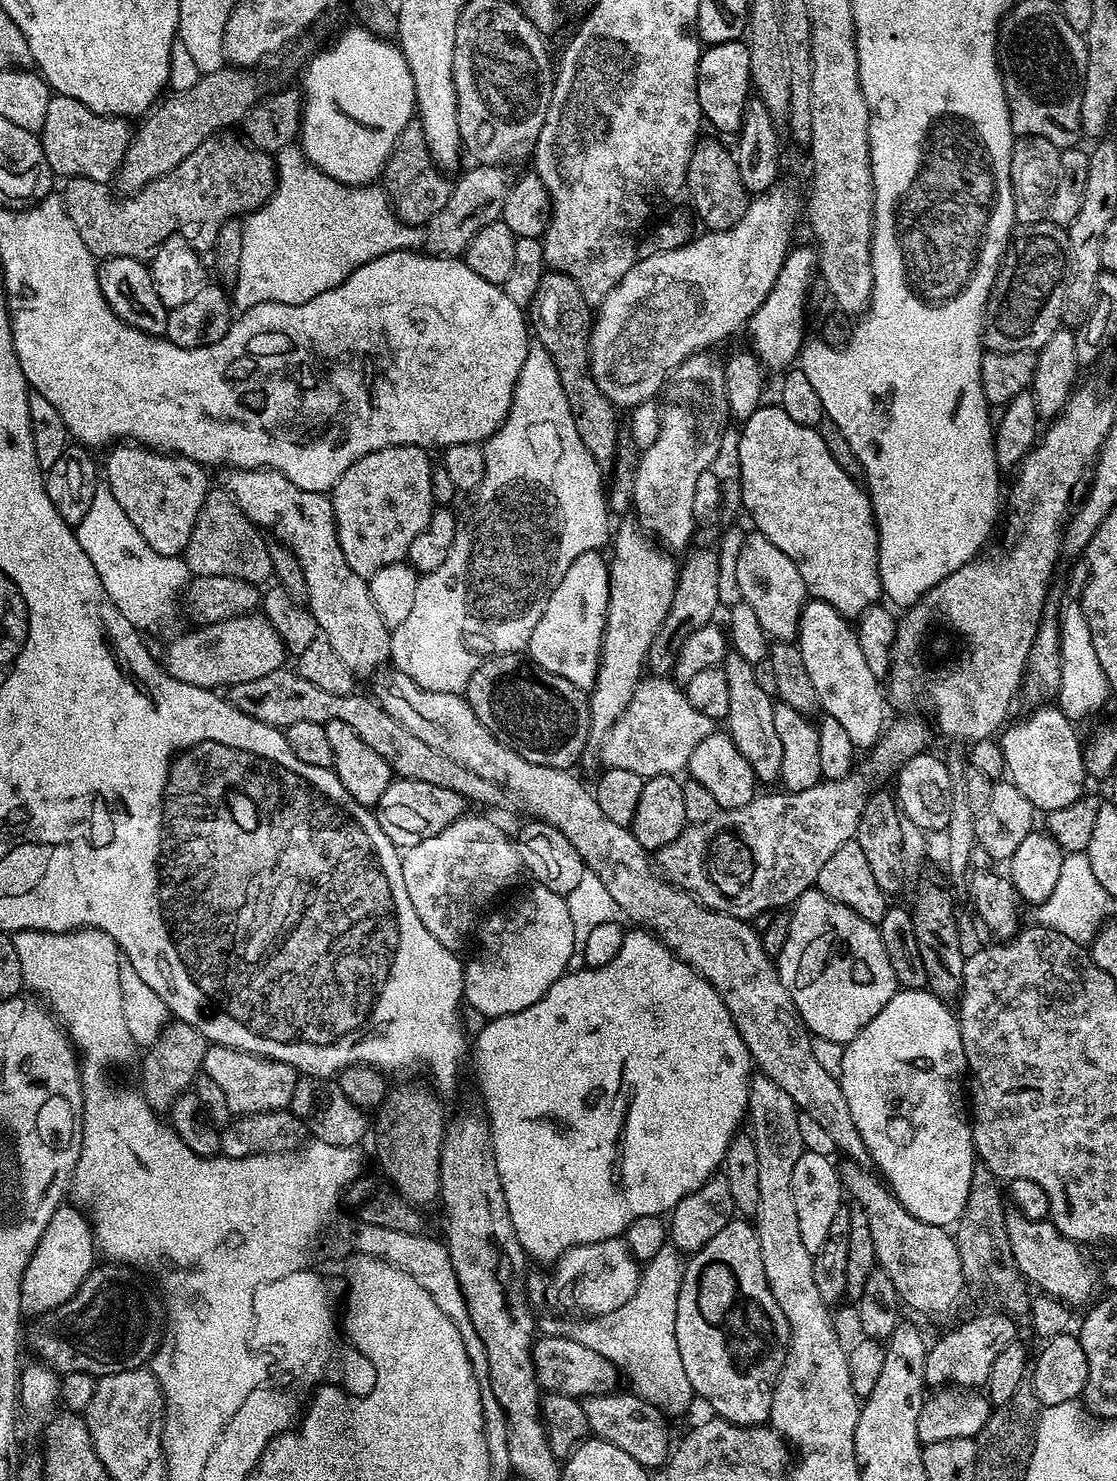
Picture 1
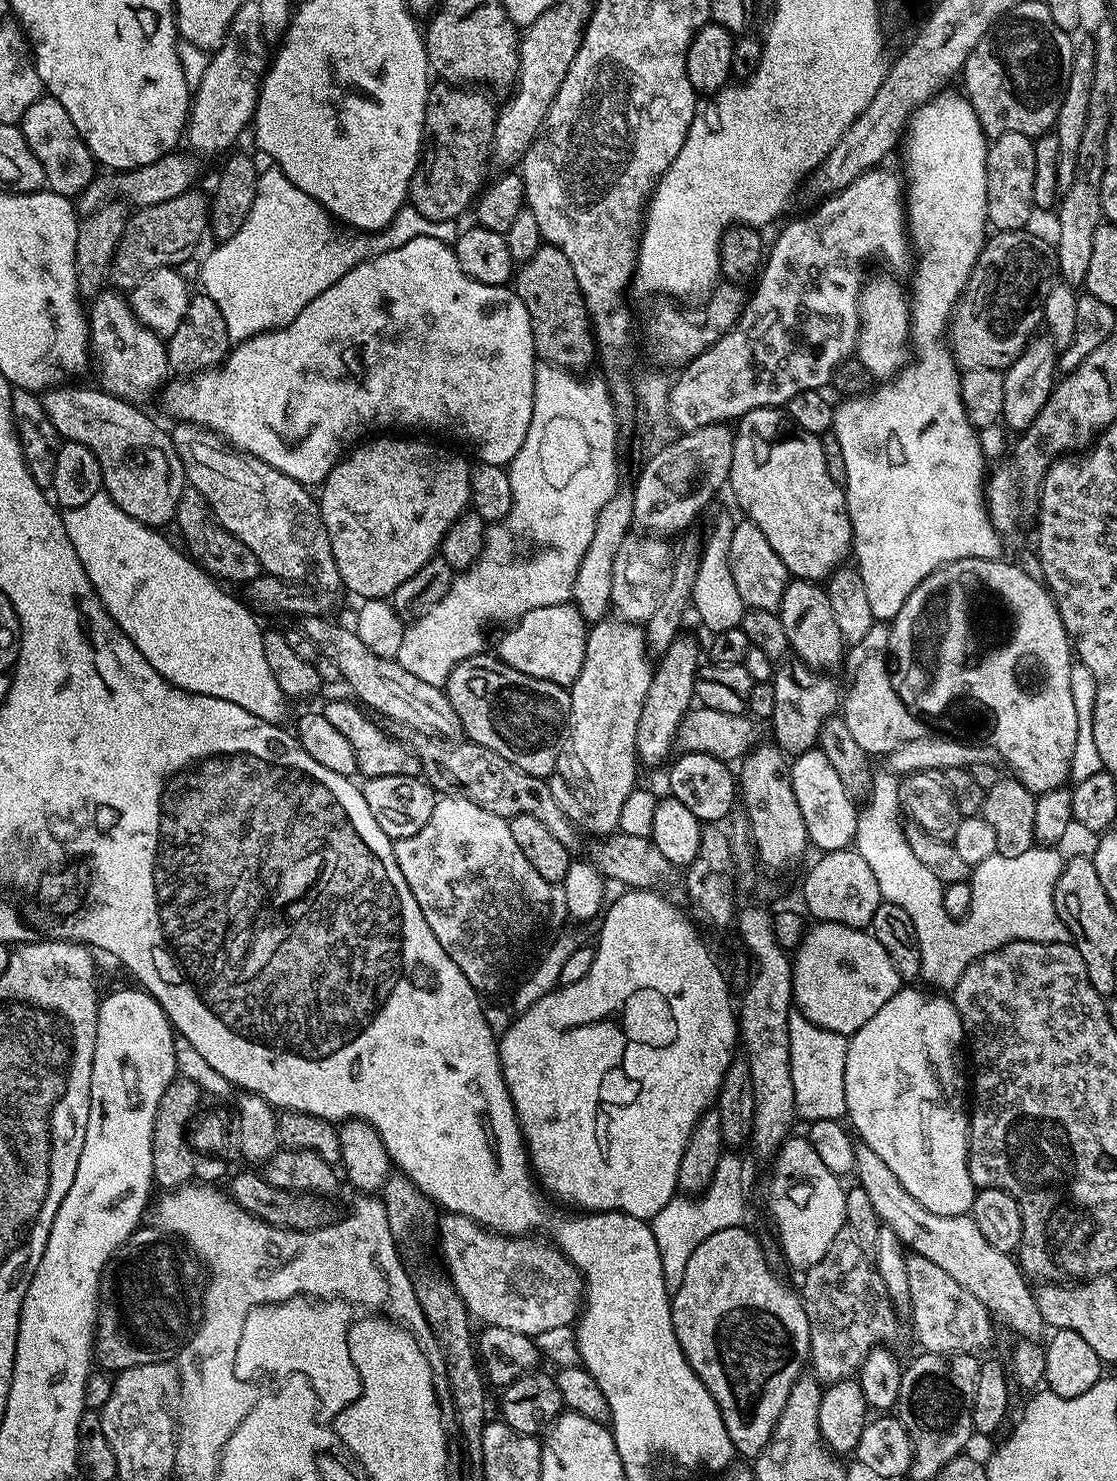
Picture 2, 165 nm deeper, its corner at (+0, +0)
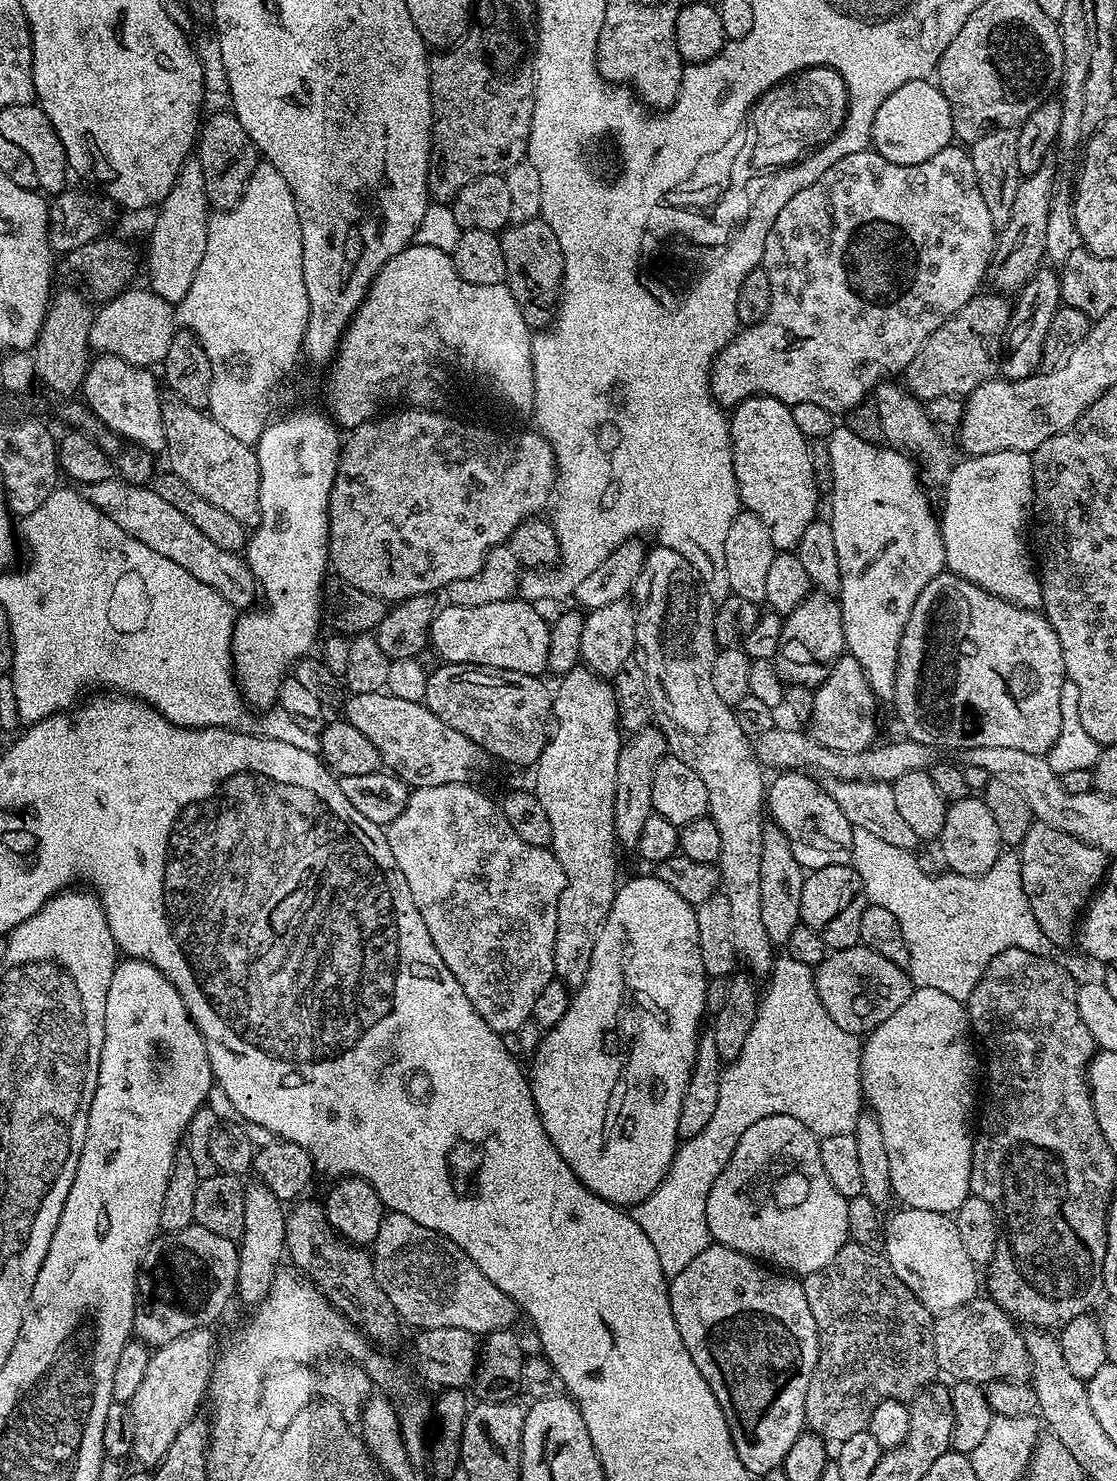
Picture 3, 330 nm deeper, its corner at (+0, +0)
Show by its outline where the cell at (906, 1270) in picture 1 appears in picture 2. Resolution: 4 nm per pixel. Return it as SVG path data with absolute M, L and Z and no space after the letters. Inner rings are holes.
M909 1255L906 1274L910 1277L910 1323L916 1331L917 1342L921 1344L919 1347L925 1352L937 1352L943 1356L980 1354L992 1340L994 1325L986 1306L982 1306L982 1302L978 1302L970 1290L962 1290L962 1286L958 1286L958 1282L954 1282L946 1270L934 1266L930 1258Z

